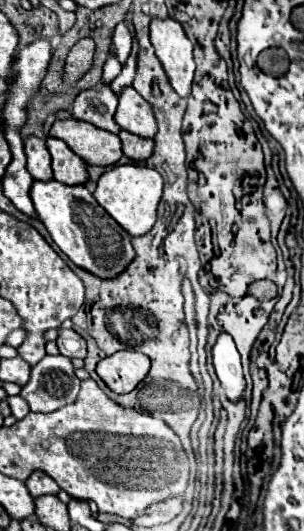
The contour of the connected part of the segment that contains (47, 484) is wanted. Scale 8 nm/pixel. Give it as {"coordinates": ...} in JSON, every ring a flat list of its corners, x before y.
{"coordinates":[[35,470,35,472,29,476,29,480,25,482,25,486,29,488,29,494,31,494,33,498,43,496,43,494,59,494,57,482,53,482,53,480,49,478,49,474,45,474,43,470,41,470,41,472]]}

